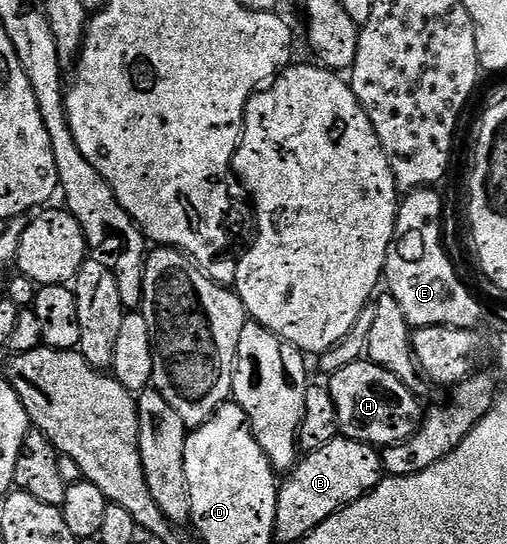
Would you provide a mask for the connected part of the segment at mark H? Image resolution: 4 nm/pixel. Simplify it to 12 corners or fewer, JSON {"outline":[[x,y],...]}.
{"outline":[[369,359],[329,374],[338,432],[375,447],[419,427],[419,398]]}

